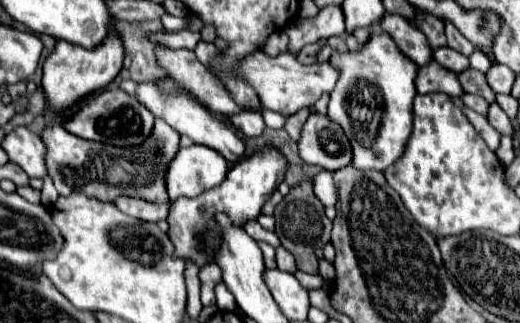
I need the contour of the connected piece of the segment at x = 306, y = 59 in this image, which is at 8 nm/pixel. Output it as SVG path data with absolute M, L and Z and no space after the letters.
M320 40L320 42L316 42L316 44L304 46L296 58L298 58L300 62L304 62L304 64L316 64L316 56L318 56L318 50L322 50L324 46L326 46L326 40Z

